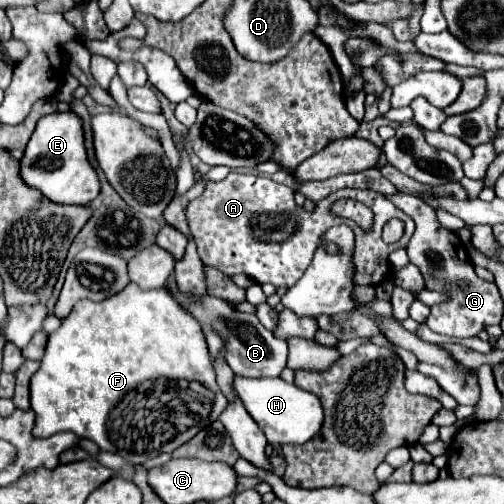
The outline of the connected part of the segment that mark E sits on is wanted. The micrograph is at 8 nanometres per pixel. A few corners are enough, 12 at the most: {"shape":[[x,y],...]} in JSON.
{"shape":[[77,114],[37,122],[21,180],[55,204],[87,206],[99,178]]}

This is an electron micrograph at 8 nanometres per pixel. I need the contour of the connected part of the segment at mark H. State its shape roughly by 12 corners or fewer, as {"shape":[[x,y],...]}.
{"shape":[[281,378],[235,390],[269,444],[305,444],[323,424],[317,396]]}

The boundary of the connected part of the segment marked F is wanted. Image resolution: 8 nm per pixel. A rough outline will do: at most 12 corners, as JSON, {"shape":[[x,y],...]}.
{"shape":[[133,282],[77,302],[31,378],[35,436],[129,464],[217,420],[199,320]]}

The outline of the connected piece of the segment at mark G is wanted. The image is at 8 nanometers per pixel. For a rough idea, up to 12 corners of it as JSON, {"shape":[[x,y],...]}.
{"shape":[[421,198],[389,200],[417,226],[407,246],[427,290],[449,298],[425,324],[473,338],[503,300],[477,278],[459,236]]}

